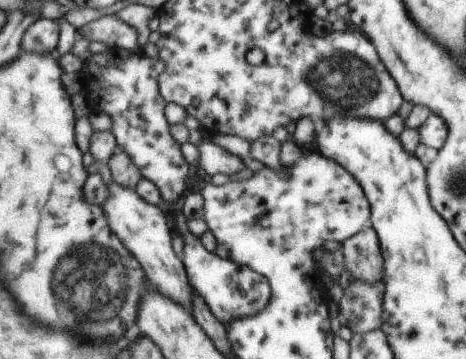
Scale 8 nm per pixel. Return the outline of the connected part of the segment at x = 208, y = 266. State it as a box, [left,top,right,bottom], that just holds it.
[175,212,273,324]

